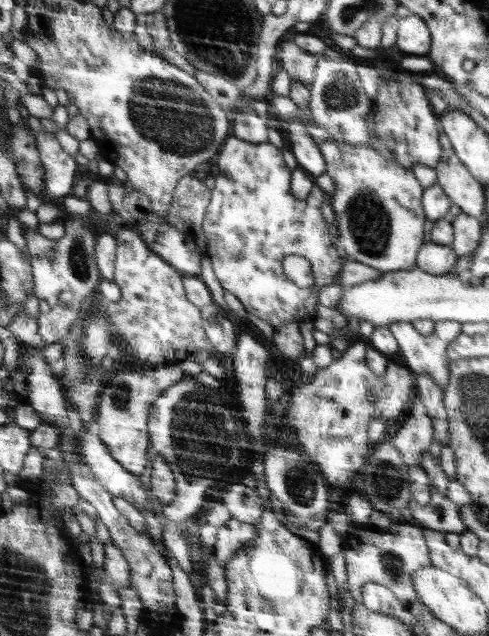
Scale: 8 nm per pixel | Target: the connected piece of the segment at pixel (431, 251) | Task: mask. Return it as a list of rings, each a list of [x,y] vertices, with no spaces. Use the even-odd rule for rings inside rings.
[[[422,243],[416,254],[416,266],[433,275],[450,272],[458,260],[450,245]]]

